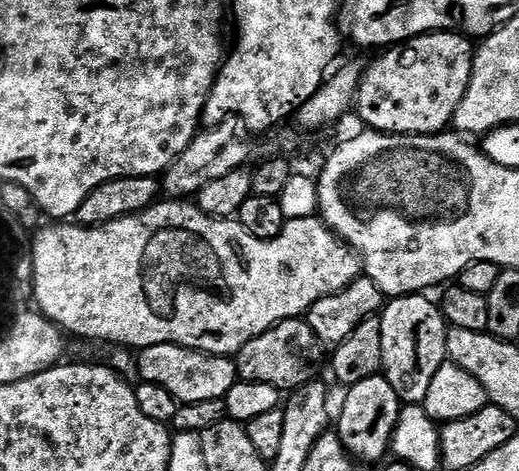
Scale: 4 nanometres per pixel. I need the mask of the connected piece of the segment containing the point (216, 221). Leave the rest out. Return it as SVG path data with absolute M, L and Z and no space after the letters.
M166 198L161 202L155 202L150 207L145 208L143 212L138 213L136 216L125 216L119 220L113 220L107 224L95 224L93 226L83 226L77 222L54 222L49 226L43 227L37 233L38 236L34 240L34 249L32 255L34 257L34 294L32 297L37 311L42 315L47 316L52 323L58 325L63 333L69 334L71 337L83 336L86 340L103 340L106 344L123 344L126 348L134 348L133 350L141 350L148 346L160 346L161 344L178 344L182 348L194 348L198 352L206 352L209 356L229 356L231 358L237 357L238 351L242 349L248 342L252 342L252 338L256 338L260 334L264 334L264 330L268 330L272 326L276 326L282 320L296 320L305 317L306 311L315 304L320 298L324 298L328 294L336 294L340 290L344 290L344 286L348 286L353 280L357 280L359 276L363 275L364 265L357 252L342 240L334 231L325 224L318 216L309 216L308 218L300 218L299 220L288 220L284 226L284 230L276 238L271 240L261 240L252 234L248 234L248 230L244 230L244 226L239 224L237 219L231 218L229 220L221 220L215 216L204 214L198 209L197 203L187 202L182 198Z

